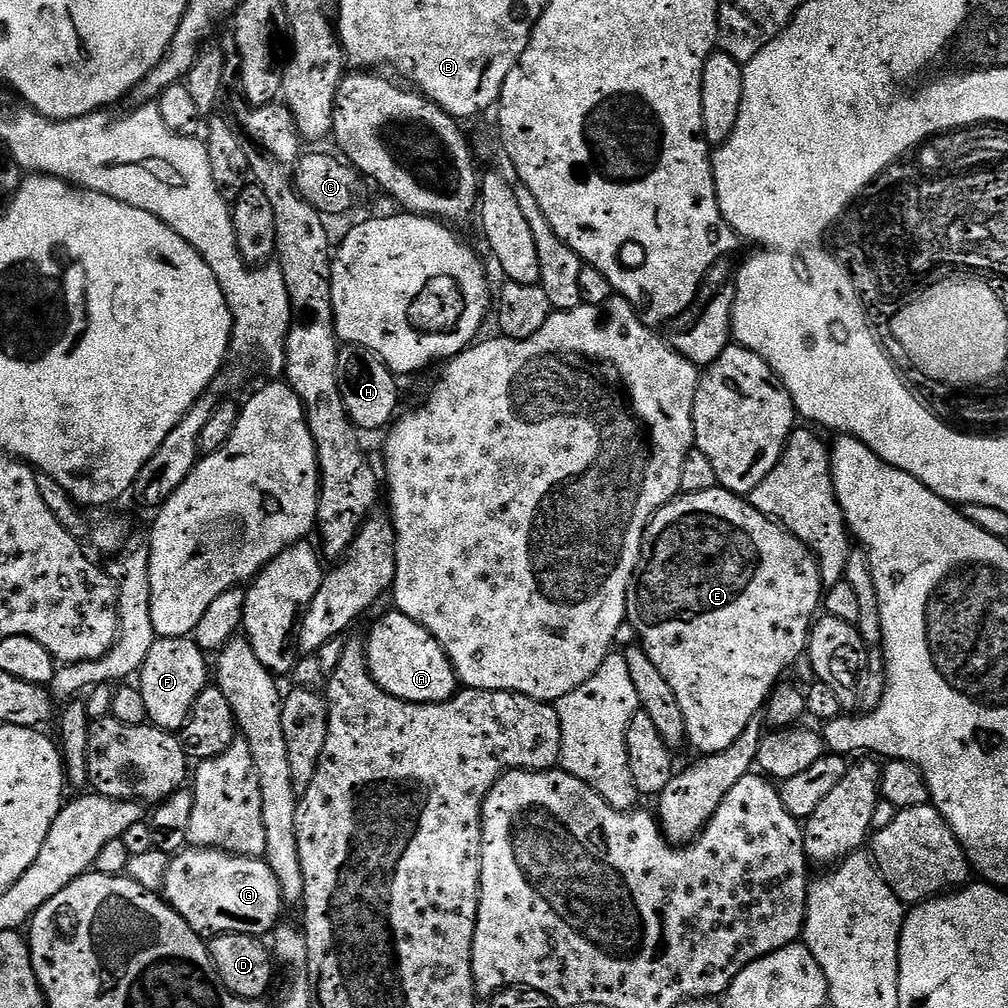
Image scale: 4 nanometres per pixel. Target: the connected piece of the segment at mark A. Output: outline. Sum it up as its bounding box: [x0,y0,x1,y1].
[366,610,458,704]

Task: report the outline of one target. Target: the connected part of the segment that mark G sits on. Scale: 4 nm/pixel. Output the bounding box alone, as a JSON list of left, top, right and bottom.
[162,846,286,938]

